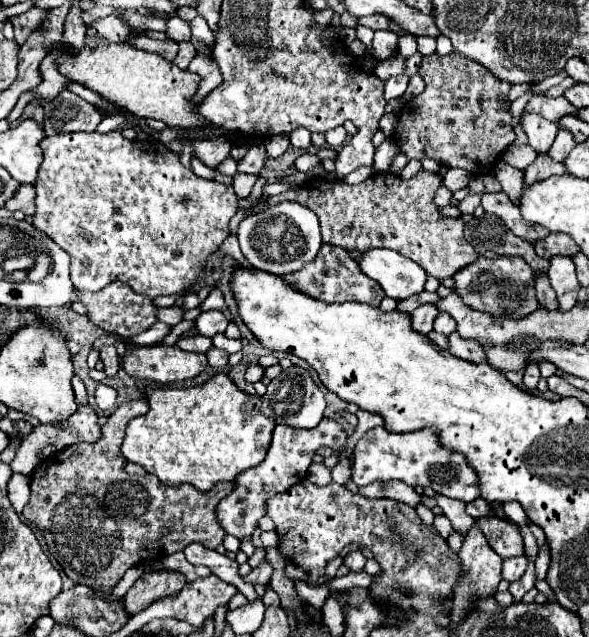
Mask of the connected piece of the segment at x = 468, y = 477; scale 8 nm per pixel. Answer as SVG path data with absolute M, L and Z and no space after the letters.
M385 426L369 430L355 446L353 460L351 460L351 480L357 486L367 486L375 480L379 482L401 480L411 488L431 486L437 494L461 500L465 504L479 498L477 472L465 462L463 454L445 450L439 444L437 430L413 430L405 434L389 432Z

